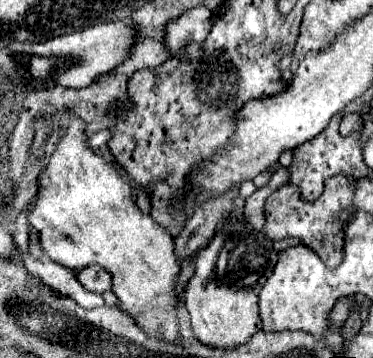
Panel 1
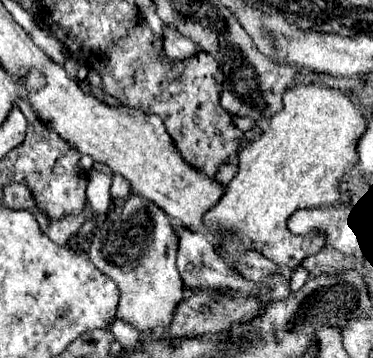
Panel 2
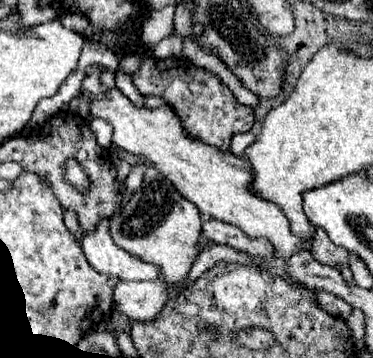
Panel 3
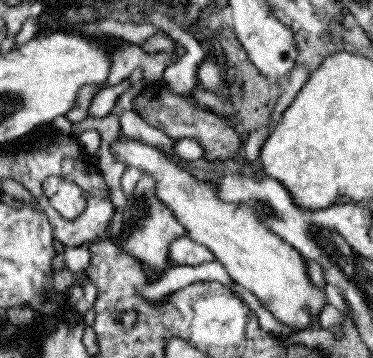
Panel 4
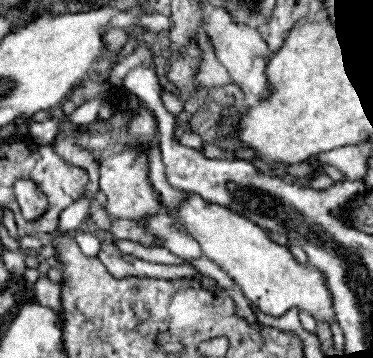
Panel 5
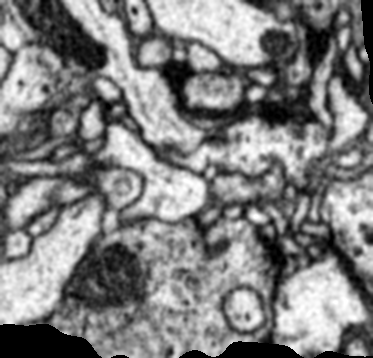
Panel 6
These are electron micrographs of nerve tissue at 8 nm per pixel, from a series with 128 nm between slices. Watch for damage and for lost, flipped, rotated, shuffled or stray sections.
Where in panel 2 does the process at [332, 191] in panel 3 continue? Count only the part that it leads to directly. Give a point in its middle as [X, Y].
[342, 232]

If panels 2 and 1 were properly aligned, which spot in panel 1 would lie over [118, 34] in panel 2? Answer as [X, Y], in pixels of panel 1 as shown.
[243, 38]

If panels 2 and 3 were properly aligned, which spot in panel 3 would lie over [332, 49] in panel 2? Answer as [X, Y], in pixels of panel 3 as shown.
[349, 31]

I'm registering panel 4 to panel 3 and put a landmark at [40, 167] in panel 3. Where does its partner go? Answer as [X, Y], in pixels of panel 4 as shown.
[27, 181]

